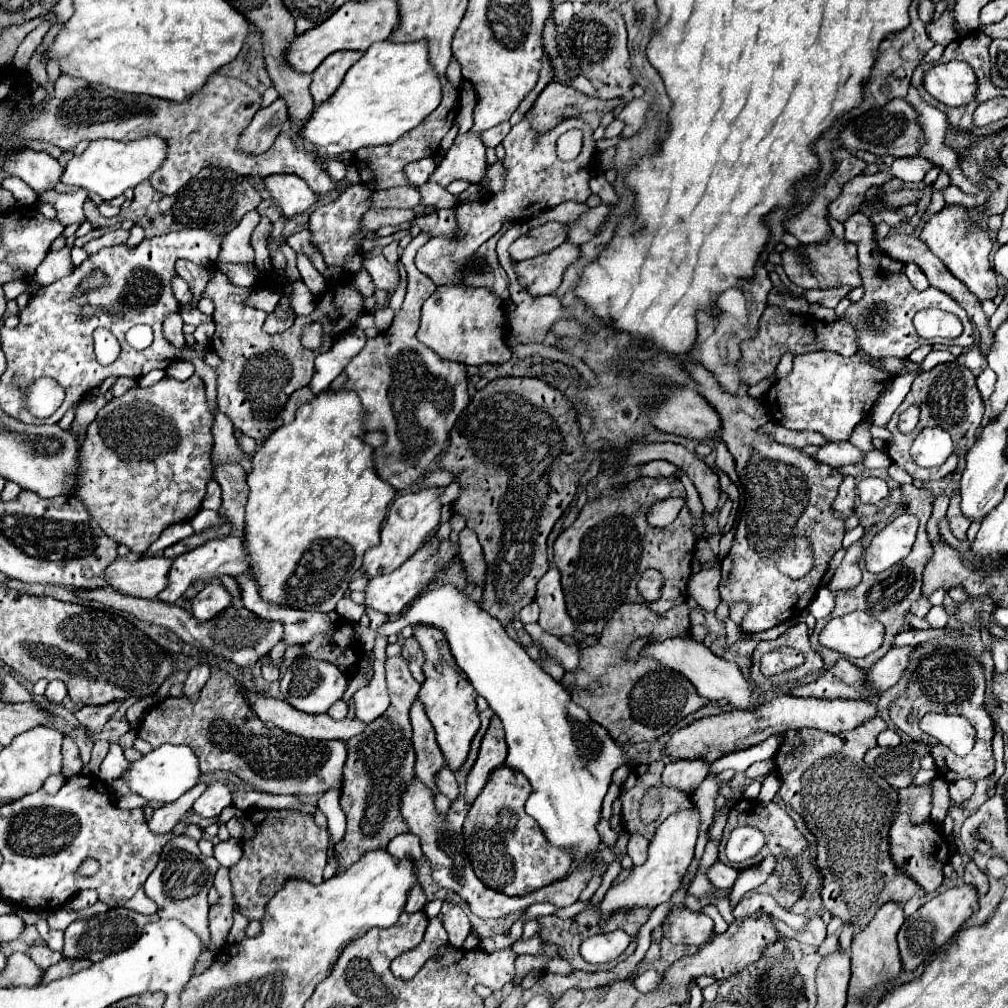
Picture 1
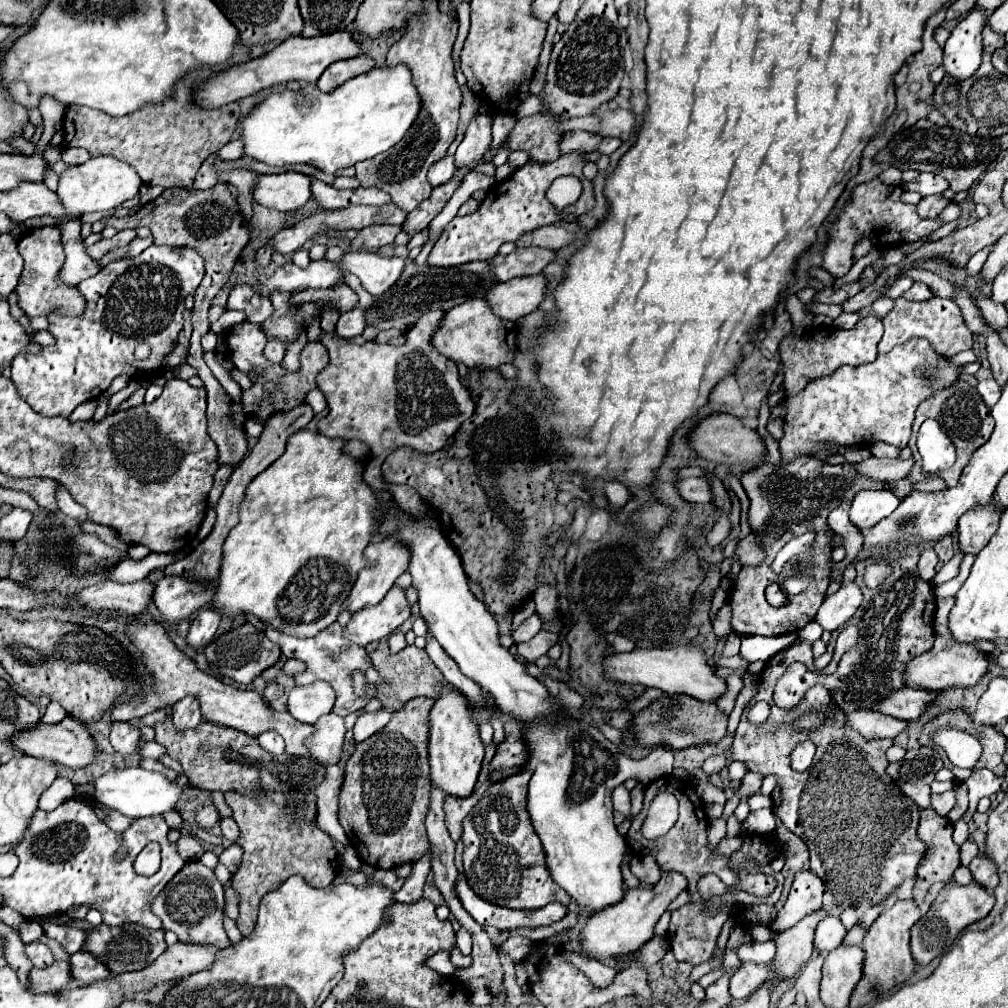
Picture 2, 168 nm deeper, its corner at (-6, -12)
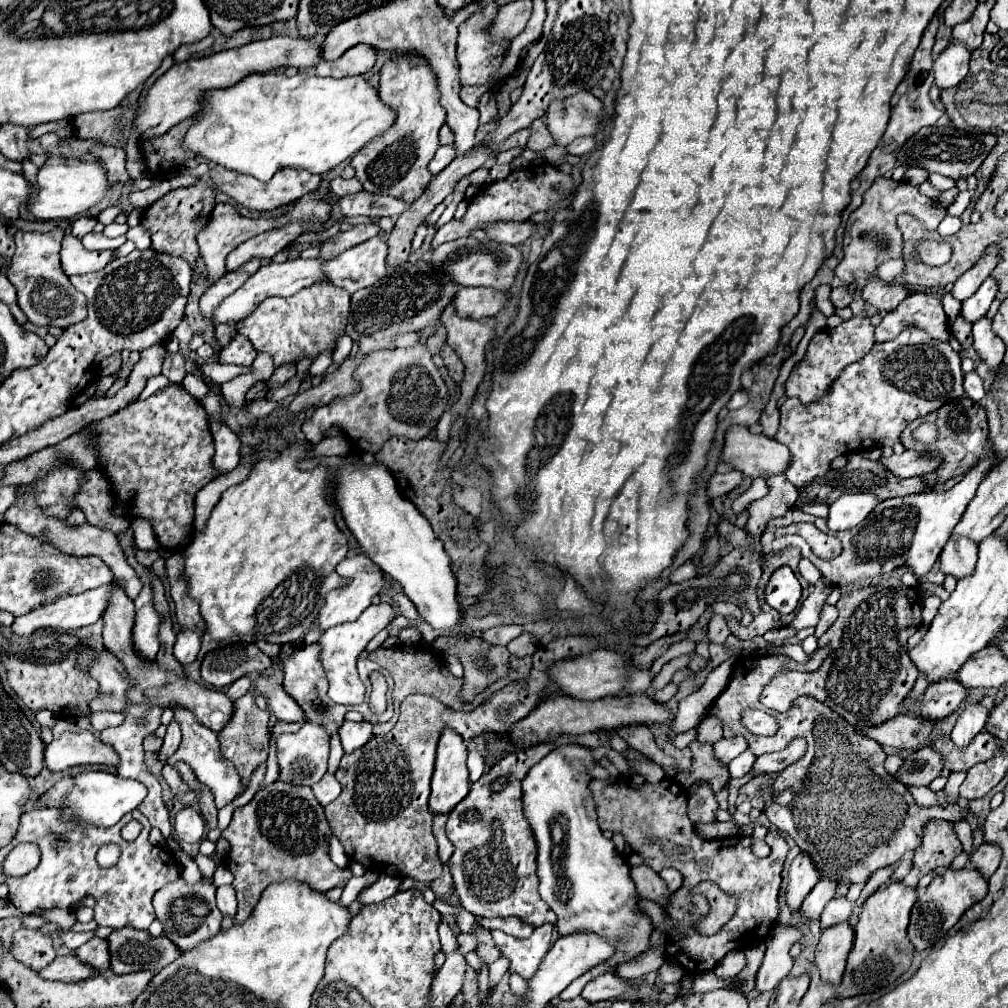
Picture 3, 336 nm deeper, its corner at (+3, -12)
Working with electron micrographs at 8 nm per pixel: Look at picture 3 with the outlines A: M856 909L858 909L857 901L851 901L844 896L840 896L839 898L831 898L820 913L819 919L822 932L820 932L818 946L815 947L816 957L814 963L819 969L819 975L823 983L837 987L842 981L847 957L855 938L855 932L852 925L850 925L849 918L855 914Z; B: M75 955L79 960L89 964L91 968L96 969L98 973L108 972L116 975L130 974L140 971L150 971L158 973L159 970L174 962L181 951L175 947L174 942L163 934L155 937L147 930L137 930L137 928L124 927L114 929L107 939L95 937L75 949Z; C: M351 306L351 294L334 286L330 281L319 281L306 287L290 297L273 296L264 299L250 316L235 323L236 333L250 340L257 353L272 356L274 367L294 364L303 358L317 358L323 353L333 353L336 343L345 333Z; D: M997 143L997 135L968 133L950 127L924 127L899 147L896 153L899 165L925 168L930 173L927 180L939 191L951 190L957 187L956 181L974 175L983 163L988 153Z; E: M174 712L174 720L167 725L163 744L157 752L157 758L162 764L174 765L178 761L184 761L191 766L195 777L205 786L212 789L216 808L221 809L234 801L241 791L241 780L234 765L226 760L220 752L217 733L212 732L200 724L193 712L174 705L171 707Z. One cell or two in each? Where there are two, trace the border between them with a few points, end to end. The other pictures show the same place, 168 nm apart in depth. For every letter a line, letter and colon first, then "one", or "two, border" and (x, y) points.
A: two, border (848, 921), (844, 920), (821, 928)
B: two, border (107, 938), (110, 962), (109, 971)
C: one
D: two, border (930, 173), (936, 172), (951, 177), (955, 181)
E: two, border (175, 719), (179, 725), (180, 742), (178, 747), (167, 758), (167, 763)

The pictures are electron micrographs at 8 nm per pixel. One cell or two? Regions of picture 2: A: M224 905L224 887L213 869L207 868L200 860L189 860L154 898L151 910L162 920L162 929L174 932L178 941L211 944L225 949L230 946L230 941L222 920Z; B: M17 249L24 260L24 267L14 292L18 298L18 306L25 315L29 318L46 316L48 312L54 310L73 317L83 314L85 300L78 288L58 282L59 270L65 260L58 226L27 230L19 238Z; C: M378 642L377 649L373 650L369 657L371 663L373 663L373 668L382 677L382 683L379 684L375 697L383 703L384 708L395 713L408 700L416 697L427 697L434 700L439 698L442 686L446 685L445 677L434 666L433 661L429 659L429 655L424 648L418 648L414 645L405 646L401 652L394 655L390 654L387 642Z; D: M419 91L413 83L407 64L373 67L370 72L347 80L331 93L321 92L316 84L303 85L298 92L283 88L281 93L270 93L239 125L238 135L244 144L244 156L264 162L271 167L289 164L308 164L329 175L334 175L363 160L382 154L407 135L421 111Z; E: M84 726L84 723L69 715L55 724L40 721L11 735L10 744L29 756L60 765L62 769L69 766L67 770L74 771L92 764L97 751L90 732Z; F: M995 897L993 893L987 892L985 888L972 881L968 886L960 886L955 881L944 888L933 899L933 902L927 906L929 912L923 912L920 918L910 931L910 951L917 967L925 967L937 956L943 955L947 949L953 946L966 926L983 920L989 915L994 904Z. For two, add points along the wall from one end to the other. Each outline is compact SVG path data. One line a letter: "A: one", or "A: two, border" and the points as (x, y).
A: one
B: one
C: one
D: one
E: one
F: one

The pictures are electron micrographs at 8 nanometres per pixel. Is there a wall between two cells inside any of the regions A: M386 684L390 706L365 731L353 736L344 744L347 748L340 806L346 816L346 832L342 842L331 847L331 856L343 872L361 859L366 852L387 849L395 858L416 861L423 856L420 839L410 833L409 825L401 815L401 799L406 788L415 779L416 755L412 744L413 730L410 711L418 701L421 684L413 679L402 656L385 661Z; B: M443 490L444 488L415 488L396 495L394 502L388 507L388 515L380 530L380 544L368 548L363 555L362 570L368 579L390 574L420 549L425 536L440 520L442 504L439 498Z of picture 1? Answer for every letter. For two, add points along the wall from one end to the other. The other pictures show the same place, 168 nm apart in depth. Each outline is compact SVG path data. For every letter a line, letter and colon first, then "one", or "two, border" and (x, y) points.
A: two, border (409, 833), (398, 834), (388, 842), (386, 848)
B: one

